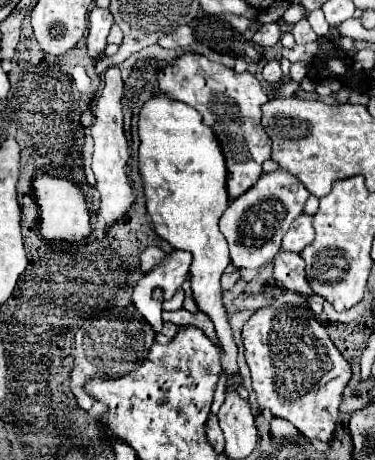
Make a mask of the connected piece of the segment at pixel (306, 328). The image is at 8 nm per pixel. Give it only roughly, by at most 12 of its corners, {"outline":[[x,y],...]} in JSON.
{"outline":[[308,299],[242,329],[258,407],[328,443],[350,365]]}

